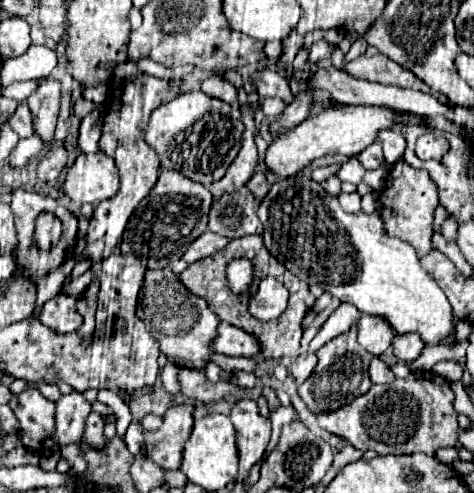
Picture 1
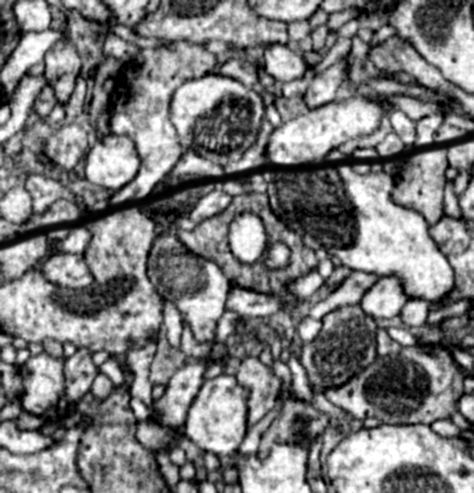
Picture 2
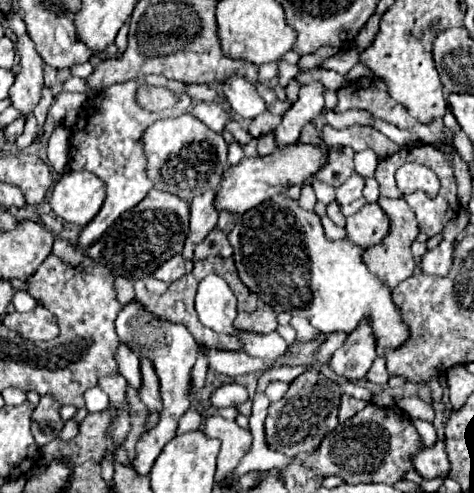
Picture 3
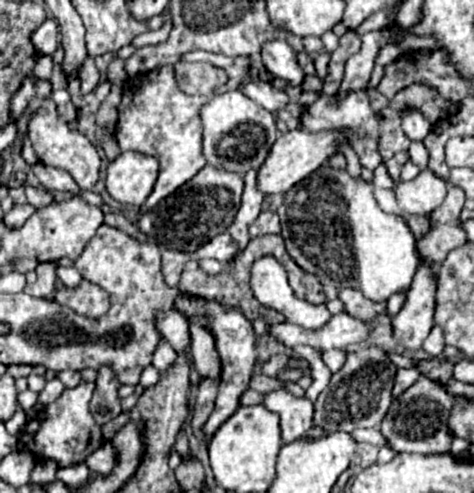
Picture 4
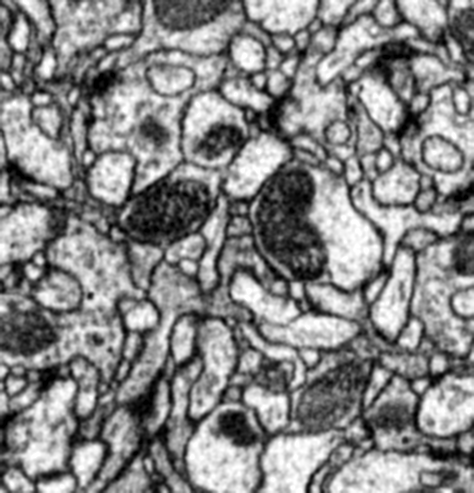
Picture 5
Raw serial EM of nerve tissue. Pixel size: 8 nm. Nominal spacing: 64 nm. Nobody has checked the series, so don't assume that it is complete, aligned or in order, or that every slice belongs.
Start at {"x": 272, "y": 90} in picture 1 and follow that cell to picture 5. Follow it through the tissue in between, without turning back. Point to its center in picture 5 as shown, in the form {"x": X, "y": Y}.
{"x": 248, "y": 55}

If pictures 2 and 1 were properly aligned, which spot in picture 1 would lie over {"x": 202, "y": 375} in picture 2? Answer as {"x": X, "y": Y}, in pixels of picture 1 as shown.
{"x": 198, "y": 412}

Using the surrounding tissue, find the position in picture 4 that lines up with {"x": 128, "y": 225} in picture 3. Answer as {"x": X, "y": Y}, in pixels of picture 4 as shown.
{"x": 178, "y": 204}

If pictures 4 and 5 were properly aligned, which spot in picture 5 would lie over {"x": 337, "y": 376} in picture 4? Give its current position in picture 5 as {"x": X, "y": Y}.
{"x": 312, "y": 375}

